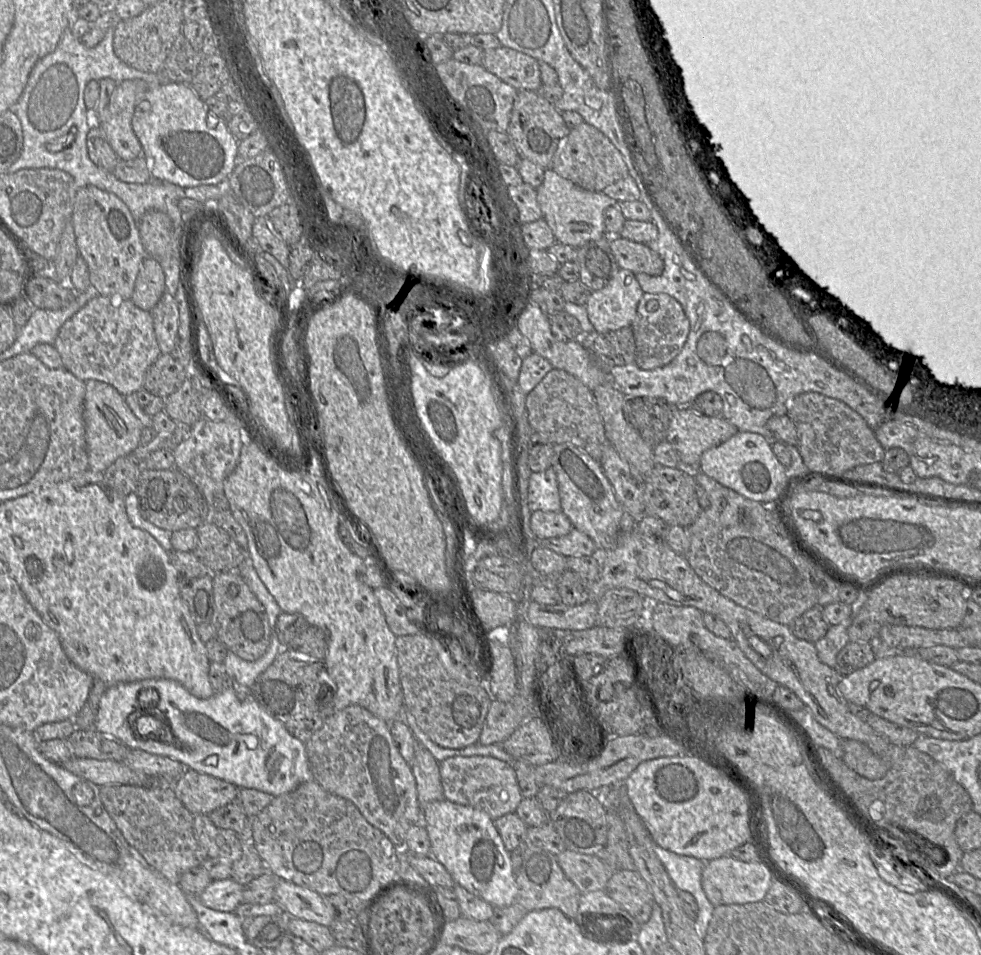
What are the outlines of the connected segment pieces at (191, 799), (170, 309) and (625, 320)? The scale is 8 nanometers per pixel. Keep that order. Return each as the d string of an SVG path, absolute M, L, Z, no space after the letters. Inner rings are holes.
M190 769L172 783L172 789L193 815L208 815L235 801L239 790L222 779Z
M165 292L149 312L152 315L154 333L161 354L170 354L179 339L179 308L175 298Z
M619 268L604 288L591 291L586 302L595 331L605 333L631 326L643 294L636 275Z

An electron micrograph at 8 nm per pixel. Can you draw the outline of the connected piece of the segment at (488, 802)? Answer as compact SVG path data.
M453 756L439 762L444 798L486 812L493 821L516 811L523 799L511 764L490 756Z

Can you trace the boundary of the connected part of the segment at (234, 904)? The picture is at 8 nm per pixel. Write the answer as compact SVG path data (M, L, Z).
M232 878L213 880L198 896L201 902L217 911L234 912L243 902L243 886Z

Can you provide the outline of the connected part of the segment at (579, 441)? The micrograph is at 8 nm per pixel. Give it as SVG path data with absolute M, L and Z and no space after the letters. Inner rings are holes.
M553 368L526 395L526 408L528 411L528 421L534 432L539 433L553 444L571 443L600 462L604 452L604 444L608 441L603 420L599 413L593 391L576 377L564 370Z

